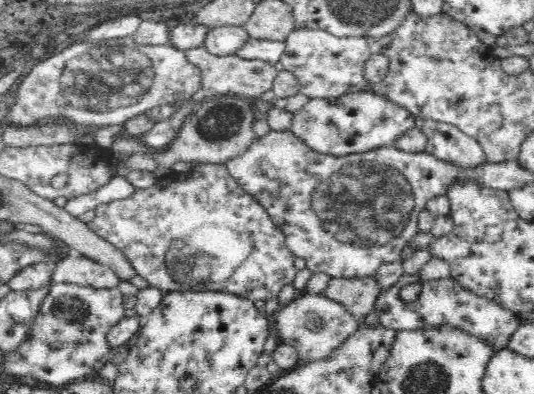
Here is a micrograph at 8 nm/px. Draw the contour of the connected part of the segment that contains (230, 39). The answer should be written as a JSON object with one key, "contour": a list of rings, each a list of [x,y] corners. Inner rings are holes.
{"contour":[[[223,25],[208,29],[204,46],[211,55],[235,55],[249,38],[244,26]]]}

